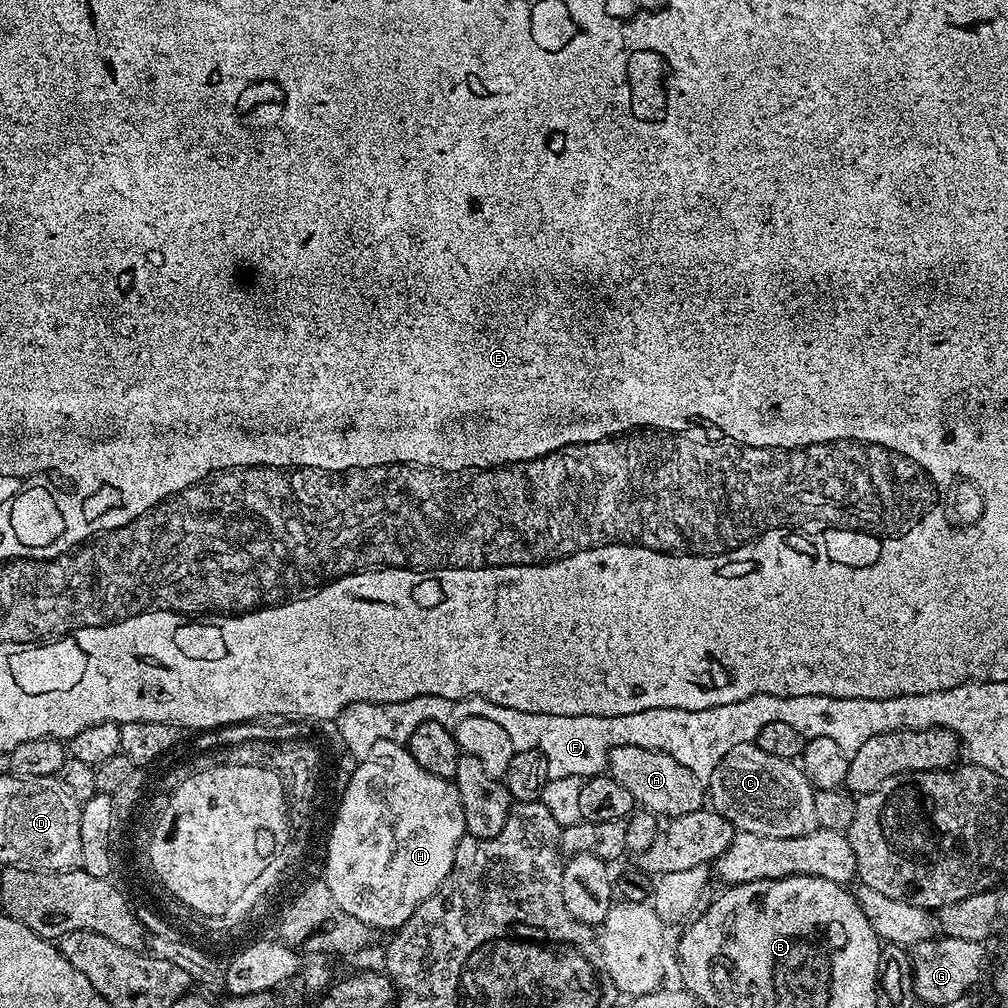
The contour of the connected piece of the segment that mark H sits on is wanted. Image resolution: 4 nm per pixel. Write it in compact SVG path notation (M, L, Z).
M379 740L367 756L372 759L372 792L356 792L356 814L348 816L340 812L328 856L324 858L322 878L330 886L330 894L334 894L334 902L346 914L358 918L358 922L366 922L373 930L395 930L412 917L414 910L450 874L454 850L466 834L462 802L455 783L422 770L404 744Z

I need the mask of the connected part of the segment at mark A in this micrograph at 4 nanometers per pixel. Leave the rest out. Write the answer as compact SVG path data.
M618 746L608 752L606 772L630 793L632 801L641 809L655 812L657 817L681 816L705 807L705 785L694 774L690 774L686 766L674 762L674 758L664 752L653 752L650 748L638 746Z

